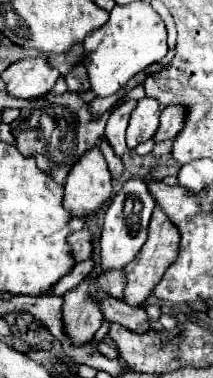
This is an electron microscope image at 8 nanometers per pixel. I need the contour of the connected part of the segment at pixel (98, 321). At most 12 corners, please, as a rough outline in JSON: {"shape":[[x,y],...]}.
{"shape":[[90,284],[64,294],[62,324],[74,348],[104,320]]}

